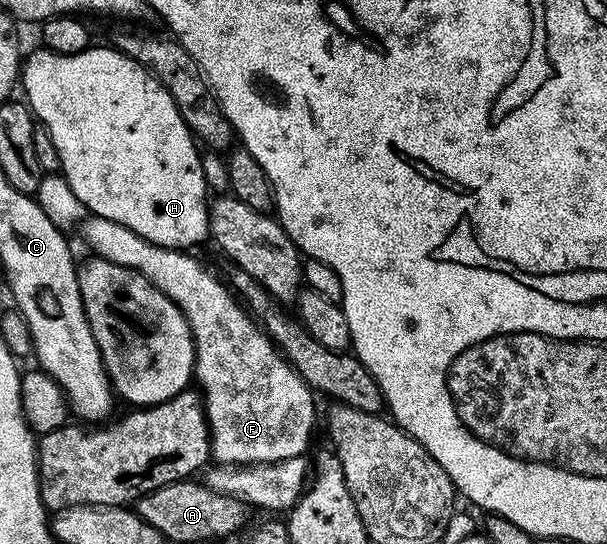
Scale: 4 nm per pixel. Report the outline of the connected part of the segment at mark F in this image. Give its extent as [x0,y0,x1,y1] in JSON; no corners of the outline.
[83,216,316,467]

